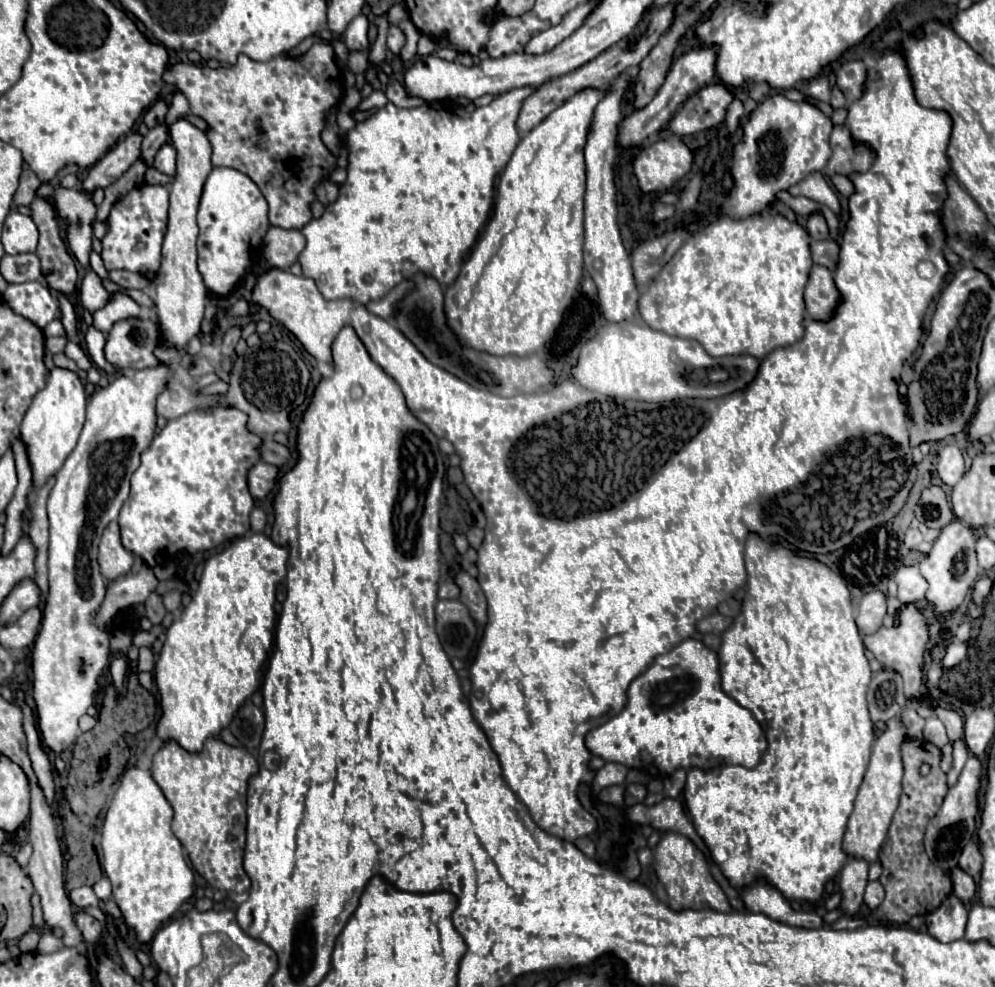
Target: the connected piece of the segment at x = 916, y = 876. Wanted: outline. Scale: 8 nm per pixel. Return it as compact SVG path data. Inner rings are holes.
M923 739L905 741L901 751L905 765L903 795L901 795L901 805L893 815L887 839L879 853L879 861L883 865L879 881L885 887L885 901L875 909L875 915L883 921L895 921L899 925L905 925L913 915L927 915L933 909L937 909L953 893L953 883L951 875L945 869L933 865L923 851L925 827L939 809L937 797L945 797L947 793L947 775L939 767L943 753L939 747ZM921 763L931 765L931 773L927 777L919 775Z

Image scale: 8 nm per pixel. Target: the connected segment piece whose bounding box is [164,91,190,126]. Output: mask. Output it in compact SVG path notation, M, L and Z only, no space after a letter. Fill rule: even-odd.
M177 91L173 95L164 122L170 126L176 120L178 120L178 118L181 118L189 114L189 112L190 112L190 108L186 97L181 92Z

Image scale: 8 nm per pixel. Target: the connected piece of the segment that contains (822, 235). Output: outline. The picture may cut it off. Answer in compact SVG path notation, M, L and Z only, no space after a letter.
M811 213L809 215L807 231L813 239L827 239L829 237L829 227L827 227L827 221L821 213Z

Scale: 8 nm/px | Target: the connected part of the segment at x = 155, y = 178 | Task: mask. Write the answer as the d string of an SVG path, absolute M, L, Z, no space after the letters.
M149 167L149 169L147 169L147 173L145 173L145 183L149 183L149 185L161 185L161 183L169 183L169 181L165 181L165 179L169 179L169 175L159 173L155 167Z

